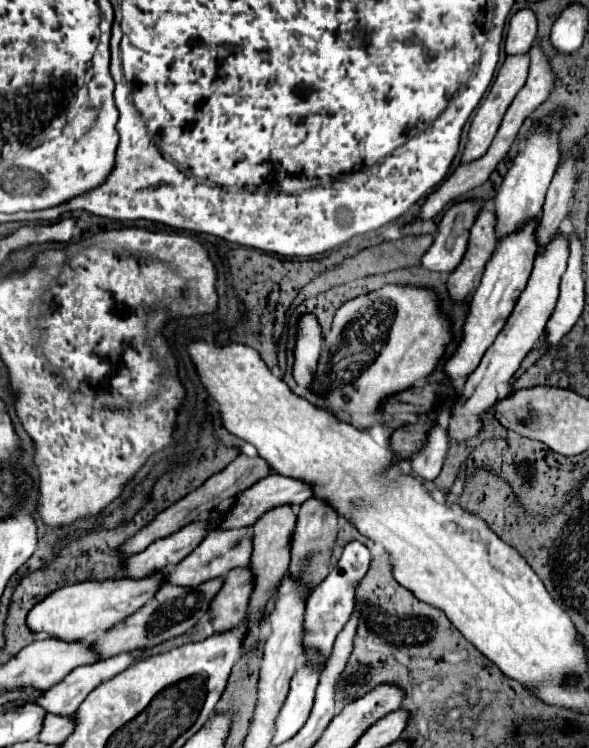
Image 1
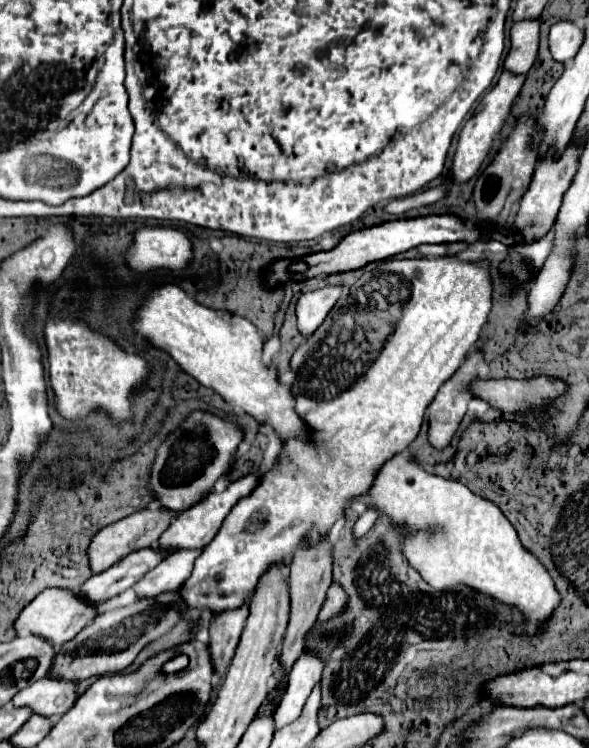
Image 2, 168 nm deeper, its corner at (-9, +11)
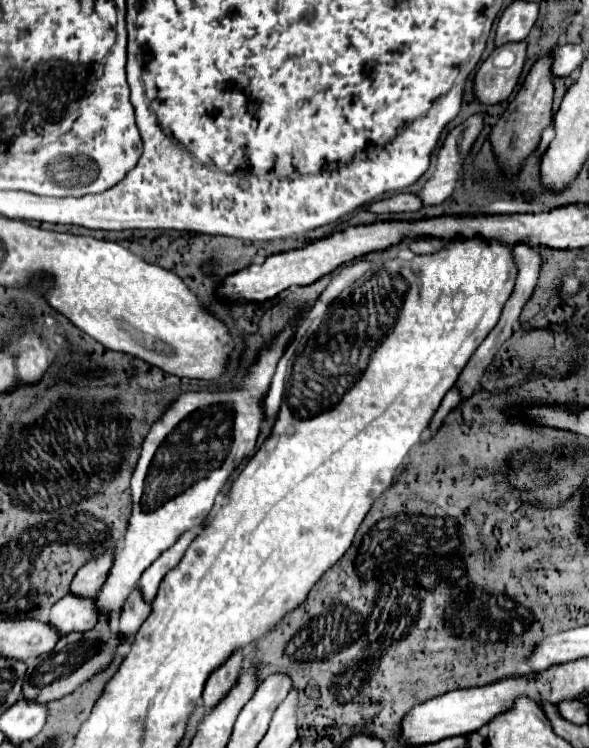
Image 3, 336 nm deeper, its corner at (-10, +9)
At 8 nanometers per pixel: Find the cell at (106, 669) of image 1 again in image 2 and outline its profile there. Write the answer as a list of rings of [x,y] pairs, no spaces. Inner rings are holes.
[[[45,676],[43,680],[17,692],[13,698],[13,706],[29,706],[35,714],[59,718],[77,702],[77,688],[77,680],[57,680],[55,676]]]

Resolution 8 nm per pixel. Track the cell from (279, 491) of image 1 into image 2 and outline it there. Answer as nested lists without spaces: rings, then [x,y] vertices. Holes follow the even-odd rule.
[[[247,474],[235,482],[231,482],[227,488],[223,488],[221,492],[219,490],[213,490],[209,492],[201,502],[197,502],[195,506],[183,510],[173,522],[171,526],[167,528],[167,532],[163,532],[163,536],[159,538],[159,548],[163,550],[171,550],[171,548],[177,548],[177,550],[183,550],[183,548],[205,548],[213,538],[215,534],[219,532],[223,520],[227,518],[227,514],[231,512],[231,508],[245,496],[249,496],[257,484],[259,484],[261,476],[259,474]]]

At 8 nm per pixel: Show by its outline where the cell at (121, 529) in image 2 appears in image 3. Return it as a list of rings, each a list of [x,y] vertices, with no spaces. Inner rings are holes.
[[[104,552],[100,558],[92,558],[90,562],[86,562],[74,576],[70,584],[70,594],[80,598],[94,598],[106,580],[112,560],[114,560],[114,552]]]

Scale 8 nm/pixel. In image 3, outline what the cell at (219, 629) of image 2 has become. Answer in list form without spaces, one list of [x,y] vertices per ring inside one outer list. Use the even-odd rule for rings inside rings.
[[[238,650],[236,654],[232,654],[232,658],[228,658],[228,662],[224,662],[224,666],[220,670],[214,670],[210,674],[210,678],[204,686],[204,694],[202,694],[206,712],[212,712],[212,708],[218,706],[220,698],[224,698],[234,688],[234,684],[240,678],[240,672],[242,672],[242,660],[244,660],[244,656]]]

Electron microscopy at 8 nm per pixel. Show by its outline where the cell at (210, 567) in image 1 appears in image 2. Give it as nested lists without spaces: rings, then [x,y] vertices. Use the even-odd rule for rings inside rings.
[[[181,550],[167,556],[159,566],[147,572],[147,576],[143,576],[143,580],[139,580],[133,586],[133,590],[137,592],[139,598],[143,598],[143,596],[157,596],[159,592],[171,588],[179,588],[179,584],[183,584],[191,576],[193,562],[197,560],[199,554],[201,550]]]

